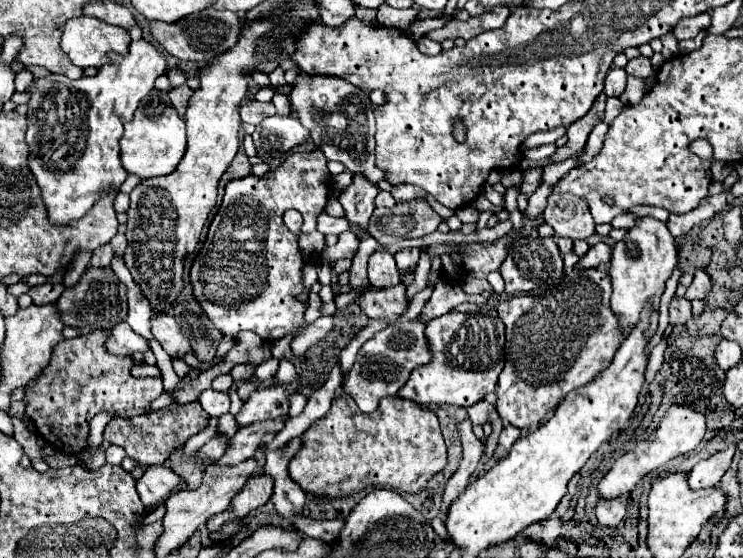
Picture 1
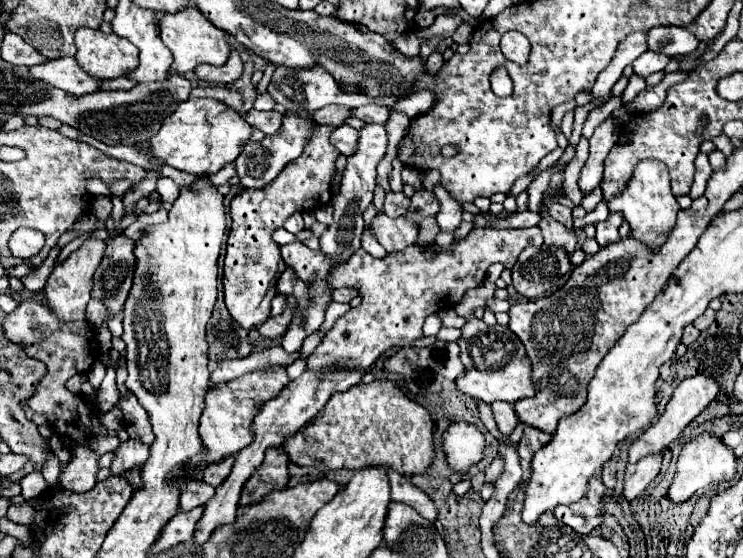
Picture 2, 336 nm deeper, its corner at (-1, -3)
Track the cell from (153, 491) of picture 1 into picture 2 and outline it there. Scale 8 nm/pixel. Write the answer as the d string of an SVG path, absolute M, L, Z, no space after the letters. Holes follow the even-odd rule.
M127 440L127 442L121 442L119 450L115 452L111 472L115 476L123 476L135 468L141 468L147 460L149 460L149 446L137 440Z

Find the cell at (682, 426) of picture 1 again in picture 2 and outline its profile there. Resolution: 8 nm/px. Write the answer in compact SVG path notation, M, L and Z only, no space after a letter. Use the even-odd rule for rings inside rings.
M693 376L693 378L683 380L683 382L675 388L675 392L673 392L671 400L667 402L667 408L665 408L665 412L659 416L659 420L657 420L655 424L651 424L651 426L629 446L629 462L635 464L635 462L639 462L643 456L647 456L647 454L663 452L673 440L679 438L679 434L693 422L693 418L697 418L697 416L715 400L717 394L719 394L719 384L717 384L713 378L709 378L709 376Z

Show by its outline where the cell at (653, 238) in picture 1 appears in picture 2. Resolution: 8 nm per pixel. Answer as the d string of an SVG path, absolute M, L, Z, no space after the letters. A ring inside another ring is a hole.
M643 160L643 162L639 162L639 166L635 166L633 178L629 180L623 194L617 196L615 200L611 200L609 210L611 212L621 212L621 216L629 222L631 238L639 240L649 250L657 252L661 248L661 244L667 240L671 228L675 226L677 212L681 210L675 196L671 194L667 166L663 162L659 162L659 160Z

